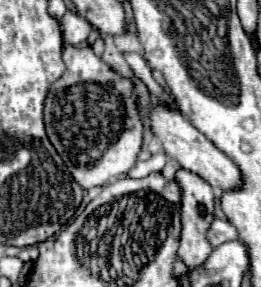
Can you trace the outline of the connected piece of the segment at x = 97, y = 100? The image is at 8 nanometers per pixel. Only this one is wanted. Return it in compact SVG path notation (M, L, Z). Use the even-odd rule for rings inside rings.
M66 46L62 58L66 72L50 86L44 102L46 134L84 190L106 186L138 162L144 128L134 82L114 72L90 46Z

